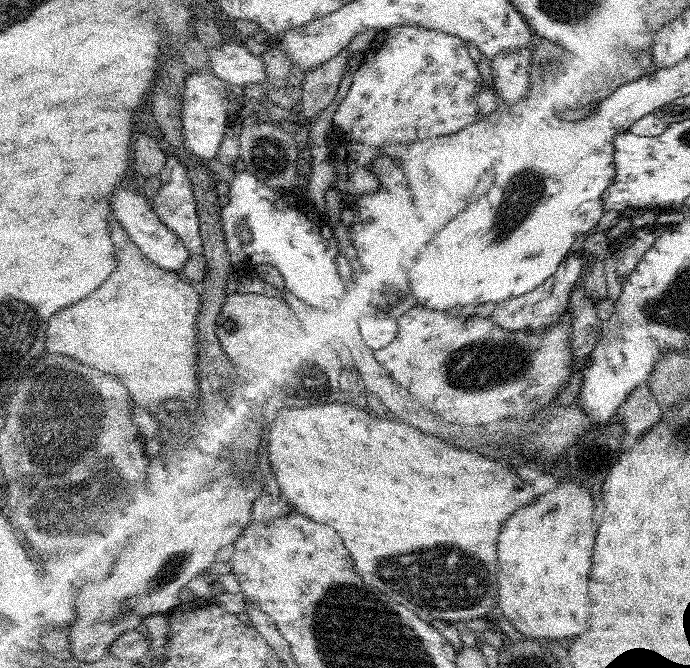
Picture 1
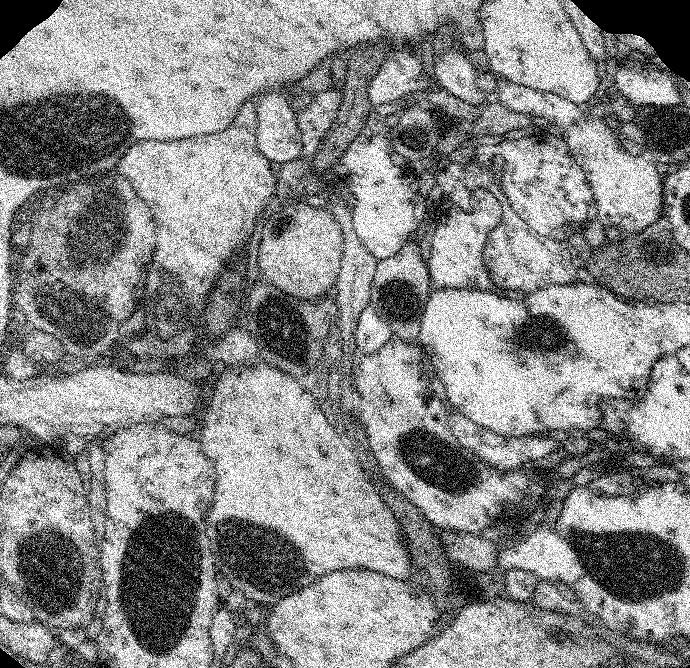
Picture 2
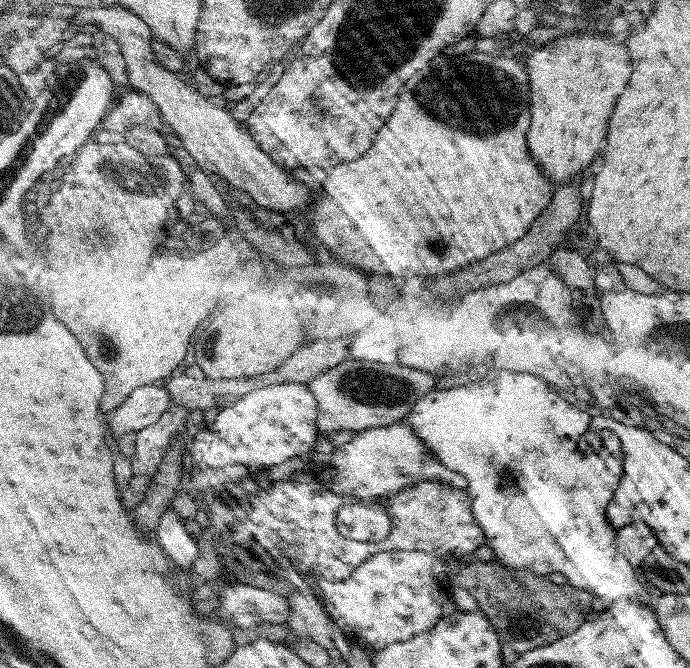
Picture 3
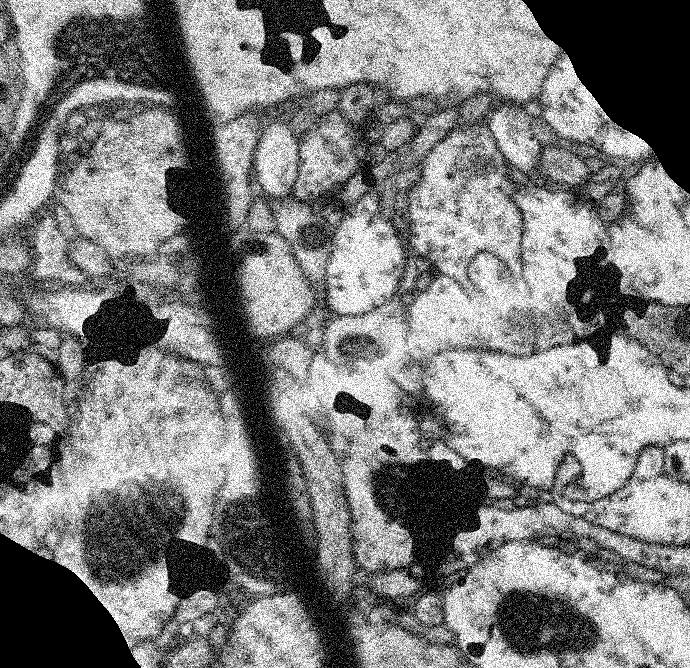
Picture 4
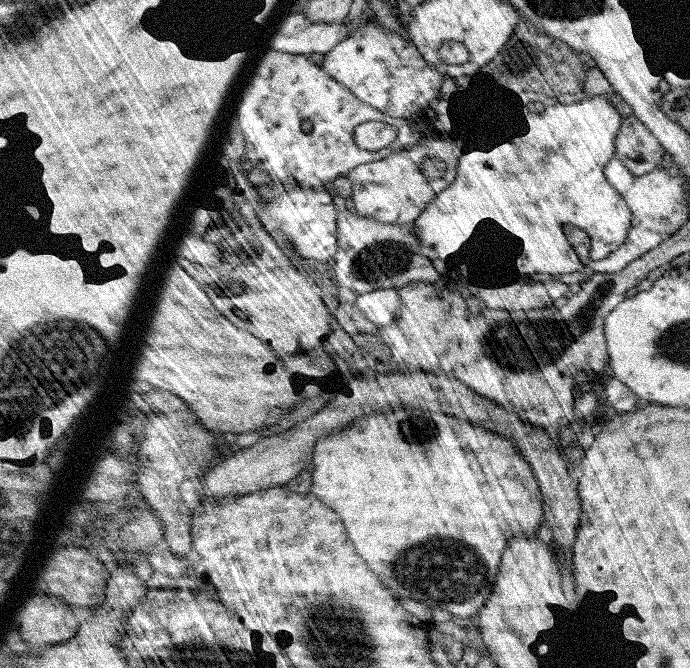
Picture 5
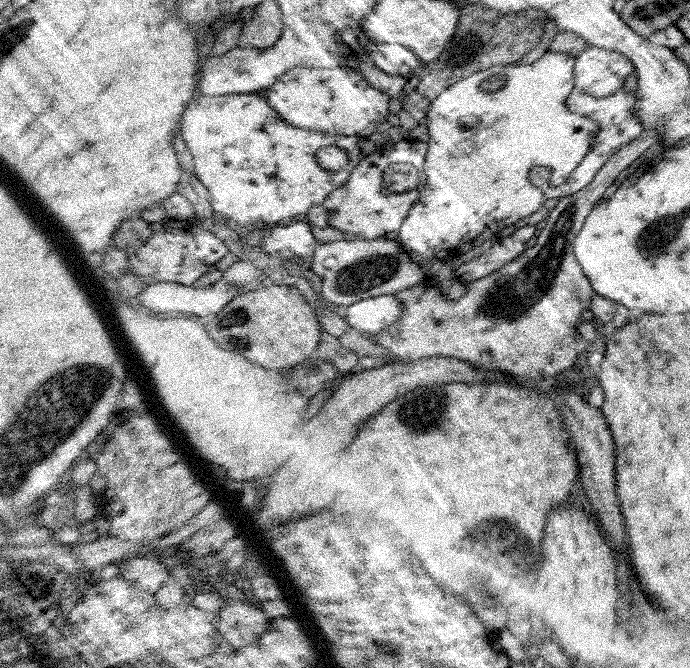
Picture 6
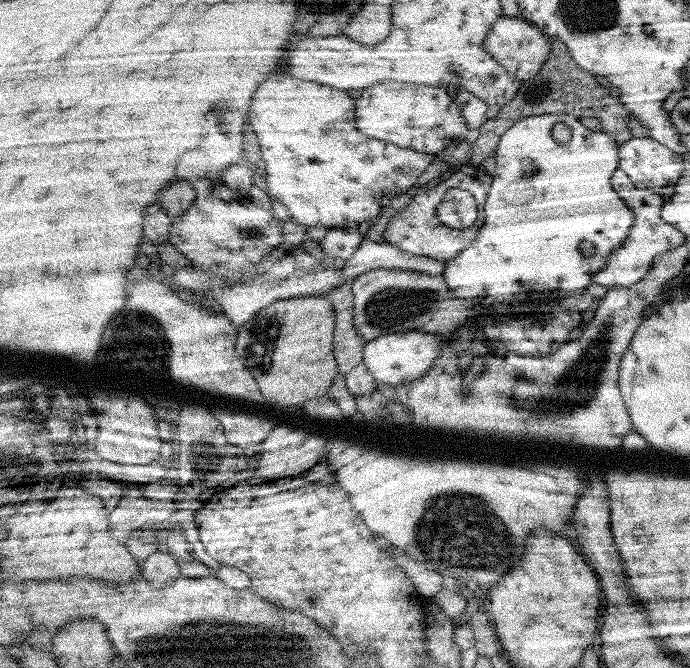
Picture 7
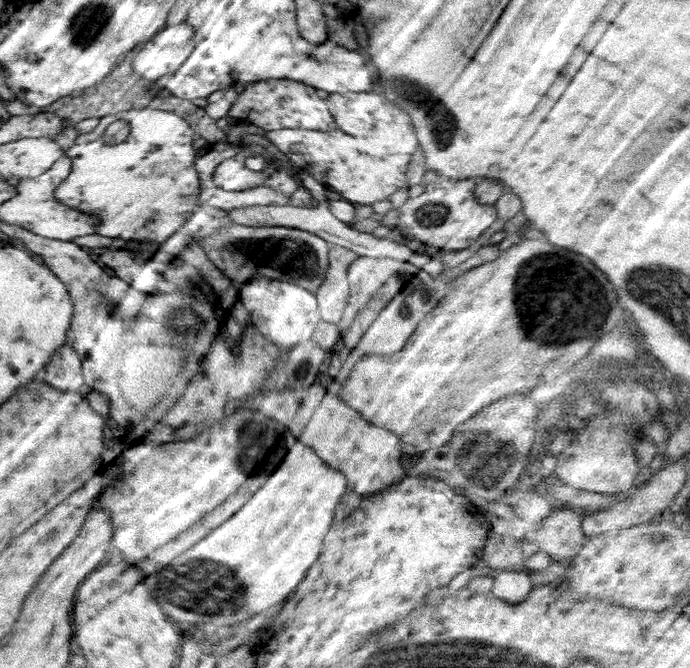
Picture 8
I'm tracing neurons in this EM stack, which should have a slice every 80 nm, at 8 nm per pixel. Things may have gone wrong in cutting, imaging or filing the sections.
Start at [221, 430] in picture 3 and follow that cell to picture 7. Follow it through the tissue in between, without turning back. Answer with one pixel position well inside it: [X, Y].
[338, 244]

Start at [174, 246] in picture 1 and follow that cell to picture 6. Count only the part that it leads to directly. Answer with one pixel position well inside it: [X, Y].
[208, 301]

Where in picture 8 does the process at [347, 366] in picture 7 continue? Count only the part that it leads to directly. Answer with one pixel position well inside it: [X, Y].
[329, 300]

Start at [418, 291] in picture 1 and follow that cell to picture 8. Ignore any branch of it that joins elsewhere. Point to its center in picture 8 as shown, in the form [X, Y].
[134, 183]

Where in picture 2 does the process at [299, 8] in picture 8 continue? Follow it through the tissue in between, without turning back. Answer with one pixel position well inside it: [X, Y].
[497, 120]

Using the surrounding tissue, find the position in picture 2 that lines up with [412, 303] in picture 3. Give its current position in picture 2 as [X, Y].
[337, 396]

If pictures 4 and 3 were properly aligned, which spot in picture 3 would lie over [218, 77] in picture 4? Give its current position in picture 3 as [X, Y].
[68, 396]

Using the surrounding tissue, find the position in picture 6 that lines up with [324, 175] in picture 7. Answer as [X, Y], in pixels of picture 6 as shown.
[260, 178]

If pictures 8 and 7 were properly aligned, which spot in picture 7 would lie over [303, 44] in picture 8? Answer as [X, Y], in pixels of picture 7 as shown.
[384, 44]

